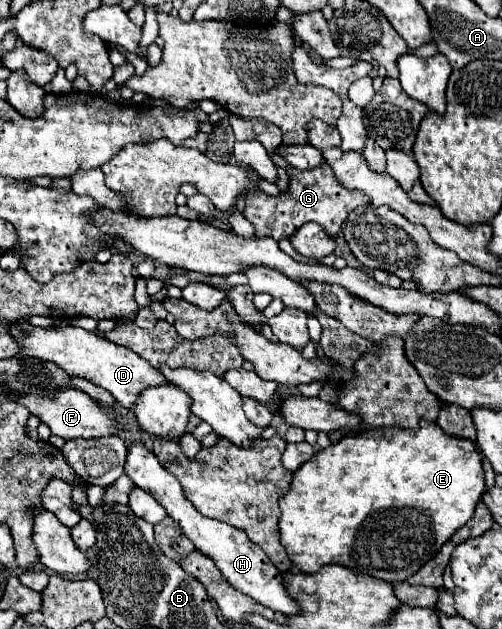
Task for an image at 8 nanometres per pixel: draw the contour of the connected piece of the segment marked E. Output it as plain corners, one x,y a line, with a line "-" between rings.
420,420
418,430
398,426
370,428
360,434
348,434
316,452
294,472
290,490
280,500
280,540
294,566
306,574
318,572
324,564
344,564
386,582
406,580
472,518
482,494
482,456
472,440
450,436
428,420

